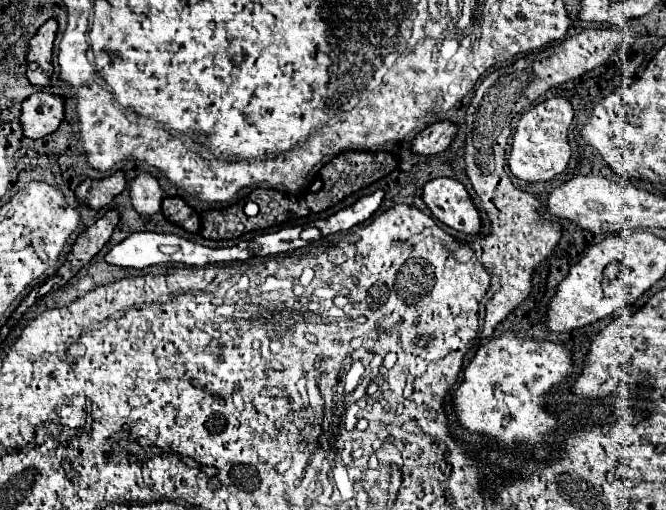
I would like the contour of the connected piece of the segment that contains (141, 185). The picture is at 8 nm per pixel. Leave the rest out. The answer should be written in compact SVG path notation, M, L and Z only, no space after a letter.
M140 173L136 179L130 181L130 199L132 207L140 215L154 215L160 211L162 203L162 189L158 181L150 173Z

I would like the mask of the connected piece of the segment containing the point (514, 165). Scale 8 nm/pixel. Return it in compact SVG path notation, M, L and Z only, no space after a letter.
M562 97L546 99L538 105L534 105L530 111L526 111L512 135L512 151L508 157L508 167L512 175L516 175L522 181L536 183L536 181L548 181L554 175L562 173L570 161L570 145L568 145L568 127L572 123L574 109L572 105Z

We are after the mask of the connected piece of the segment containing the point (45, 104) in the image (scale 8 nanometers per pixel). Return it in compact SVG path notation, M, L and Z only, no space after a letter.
M38 91L22 103L20 123L28 139L40 139L58 129L64 119L64 99Z

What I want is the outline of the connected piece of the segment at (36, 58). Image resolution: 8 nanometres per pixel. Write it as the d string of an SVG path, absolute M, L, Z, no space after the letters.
M50 19L38 29L38 33L28 43L28 53L26 53L28 71L26 71L26 77L32 85L44 87L50 81L50 75L54 71L54 67L52 67L52 45L54 45L56 29L58 29L56 21Z

